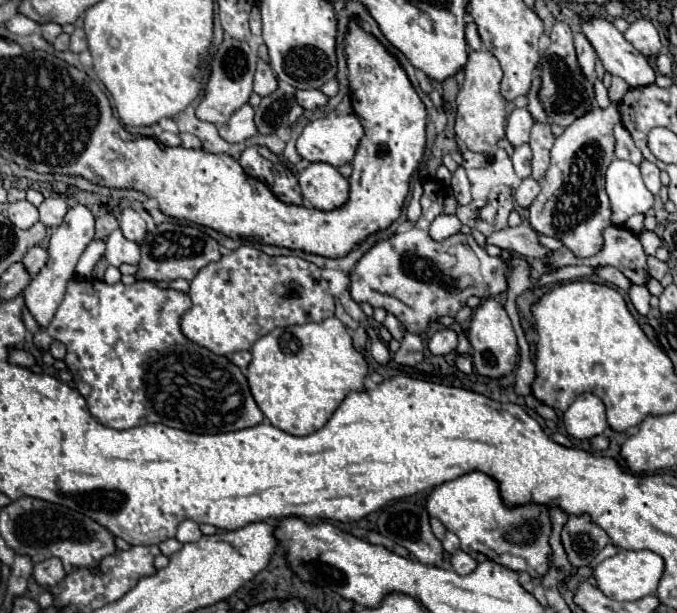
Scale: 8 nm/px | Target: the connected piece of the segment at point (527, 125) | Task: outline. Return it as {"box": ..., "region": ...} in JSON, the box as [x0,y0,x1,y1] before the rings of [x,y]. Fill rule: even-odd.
{"box":[505,108,533,146],"region":[[[515,108],[513,114],[507,120],[507,130],[505,130],[507,132],[507,140],[513,146],[521,146],[521,144],[525,144],[529,140],[531,128],[533,128],[531,114],[525,108]]]}

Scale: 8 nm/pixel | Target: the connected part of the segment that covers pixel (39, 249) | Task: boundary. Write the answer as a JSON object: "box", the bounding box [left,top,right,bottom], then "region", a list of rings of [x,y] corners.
{"box":[23,246,49,276],"region":[[[35,246],[35,248],[31,248],[31,250],[25,254],[23,264],[25,264],[25,268],[29,270],[29,274],[35,276],[35,274],[47,264],[47,258],[49,258],[47,248],[43,248],[43,246]]]}

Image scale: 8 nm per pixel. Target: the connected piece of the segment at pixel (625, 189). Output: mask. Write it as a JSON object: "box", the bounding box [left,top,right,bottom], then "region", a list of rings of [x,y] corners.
{"box":[605,160,653,224],"region":[[[613,160],[605,174],[605,190],[611,204],[611,222],[625,224],[637,212],[645,214],[653,208],[653,194],[643,184],[641,172],[627,160]]]}

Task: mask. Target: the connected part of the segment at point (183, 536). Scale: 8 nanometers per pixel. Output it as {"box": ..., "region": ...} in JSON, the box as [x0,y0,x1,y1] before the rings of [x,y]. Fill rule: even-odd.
{"box":[175,520,203,544],"region":[[[185,520],[185,522],[179,524],[175,538],[185,544],[185,542],[197,542],[201,536],[203,536],[203,534],[201,534],[201,530],[199,530],[199,524],[193,522],[193,520]]]}

